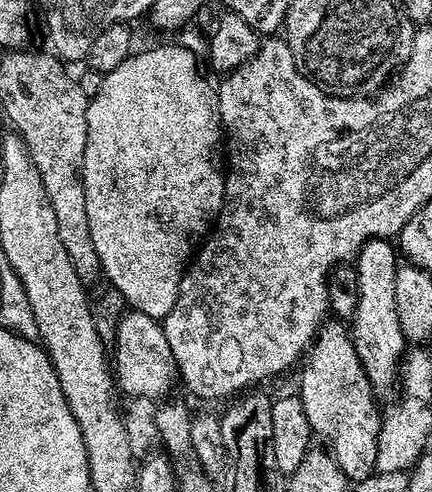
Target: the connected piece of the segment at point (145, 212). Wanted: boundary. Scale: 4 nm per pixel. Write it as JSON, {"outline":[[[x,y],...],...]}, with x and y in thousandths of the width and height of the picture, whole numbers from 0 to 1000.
{"outline":[[[414,89],[361,93],[354,102],[329,104],[326,110],[324,104],[308,106],[292,122],[282,122],[282,130],[273,130],[273,138],[229,161],[231,177],[225,179],[222,193],[211,193],[199,228],[199,309],[190,358],[199,382],[199,441],[208,445],[208,480],[218,480],[218,512],[227,512],[238,563],[250,563],[248,571],[282,593],[294,620],[363,650],[380,648],[403,626],[403,610],[412,610],[419,555],[438,539],[458,486],[493,465],[500,439],[519,419],[523,346],[514,335],[514,258],[493,193],[481,193],[481,175],[472,169],[454,126],[456,112]]]}

